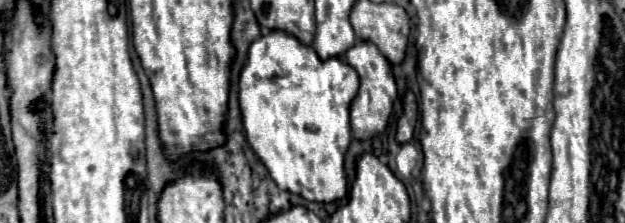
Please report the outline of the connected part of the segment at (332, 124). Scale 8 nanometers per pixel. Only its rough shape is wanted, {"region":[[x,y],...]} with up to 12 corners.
{"region":[[273,30],[239,86],[281,190],[347,196],[357,72]]}

